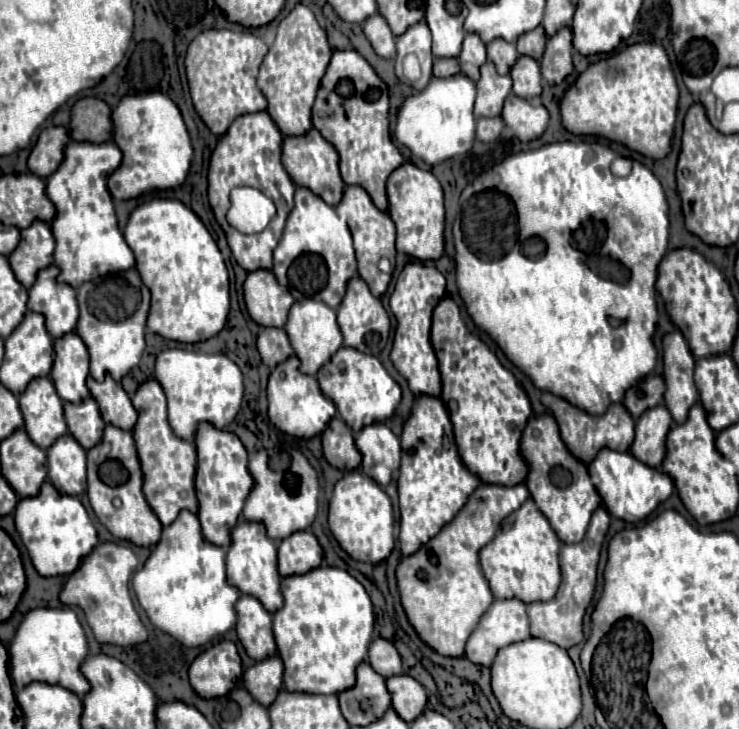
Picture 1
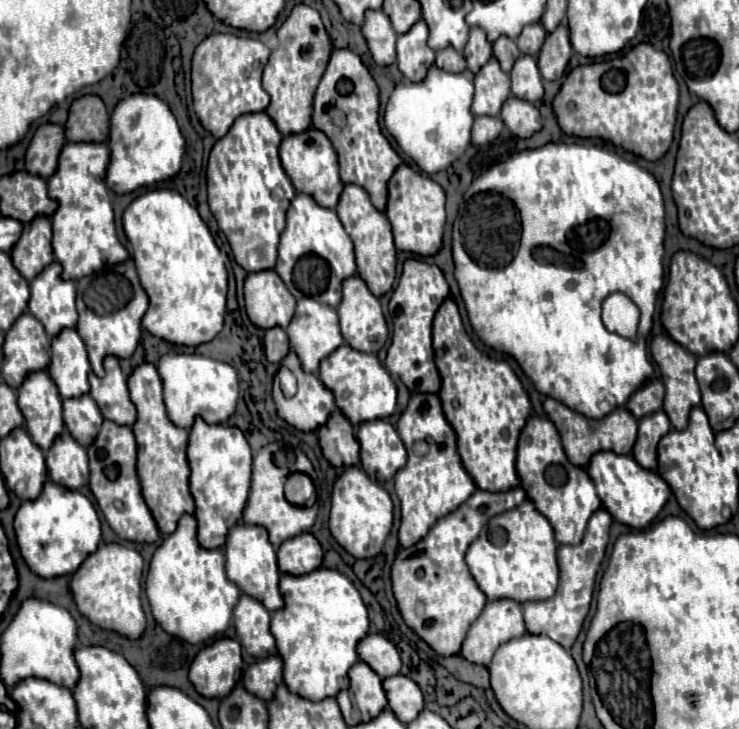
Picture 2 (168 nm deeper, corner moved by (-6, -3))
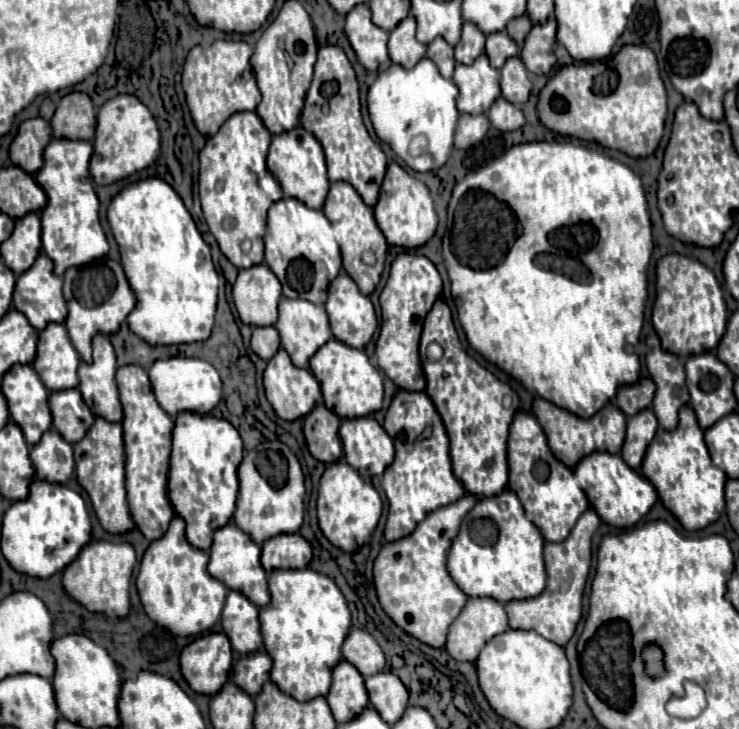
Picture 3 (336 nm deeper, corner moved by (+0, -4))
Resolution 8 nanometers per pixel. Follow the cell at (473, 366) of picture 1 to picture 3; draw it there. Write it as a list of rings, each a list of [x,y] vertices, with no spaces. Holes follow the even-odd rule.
[[[440,299],[426,315],[420,339],[420,357],[426,373],[426,395],[432,399],[438,415],[442,417],[450,439],[452,471],[456,479],[470,495],[476,497],[494,497],[502,493],[508,485],[506,439],[510,421],[518,407],[516,395],[510,389],[504,393],[502,383],[490,371],[480,367],[470,355],[466,355],[454,329],[450,307]],[[432,341],[440,343],[444,349],[444,357],[436,363],[426,359],[426,347]],[[506,397],[508,401],[504,401]]]

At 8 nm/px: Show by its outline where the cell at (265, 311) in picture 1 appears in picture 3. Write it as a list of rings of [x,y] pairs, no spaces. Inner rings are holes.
[[[258,263],[242,269],[232,287],[236,311],[246,325],[274,325],[282,289],[268,265]]]

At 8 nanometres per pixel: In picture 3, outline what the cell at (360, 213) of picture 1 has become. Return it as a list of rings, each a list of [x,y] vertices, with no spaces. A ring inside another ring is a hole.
[[[336,181],[330,185],[330,193],[328,193],[328,199],[326,199],[322,211],[328,217],[328,221],[332,223],[332,227],[340,233],[340,253],[342,253],[344,271],[354,279],[354,283],[358,285],[358,289],[364,295],[370,295],[380,281],[380,273],[384,269],[384,257],[386,257],[386,249],[388,249],[388,243],[382,237],[382,231],[378,229],[378,225],[374,221],[372,209],[368,205],[364,205],[364,201],[358,197],[356,189],[350,183]],[[366,251],[374,253],[374,257],[376,257],[374,265],[366,265],[362,261],[362,255]]]

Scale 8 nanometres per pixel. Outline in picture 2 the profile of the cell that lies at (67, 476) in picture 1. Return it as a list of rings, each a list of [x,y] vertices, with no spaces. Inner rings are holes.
[[[64,430],[52,444],[52,448],[46,452],[46,464],[48,464],[48,476],[64,486],[78,490],[88,484],[88,454],[86,448],[76,444],[72,440],[70,432]]]

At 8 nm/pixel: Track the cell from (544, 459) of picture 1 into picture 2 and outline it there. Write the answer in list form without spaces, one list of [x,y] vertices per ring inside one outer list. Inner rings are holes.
[[[528,418],[518,442],[516,468],[520,476],[520,486],[526,490],[536,510],[548,518],[554,528],[556,540],[560,544],[580,544],[590,516],[596,512],[596,508],[602,506],[602,502],[588,472],[580,466],[574,466],[566,458],[564,448],[560,444],[560,434],[548,418]]]

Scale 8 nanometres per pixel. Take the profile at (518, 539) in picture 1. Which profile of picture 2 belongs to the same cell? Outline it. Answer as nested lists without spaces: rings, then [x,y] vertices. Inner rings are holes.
[[[524,500],[518,508],[494,516],[482,528],[480,536],[466,552],[466,564],[488,600],[548,600],[558,588],[556,548],[558,542],[550,522],[534,508],[530,500]]]

